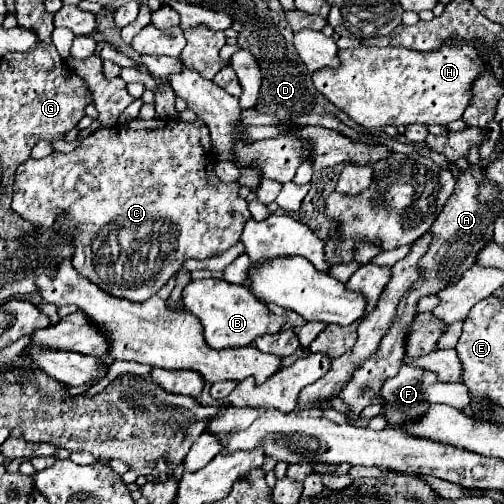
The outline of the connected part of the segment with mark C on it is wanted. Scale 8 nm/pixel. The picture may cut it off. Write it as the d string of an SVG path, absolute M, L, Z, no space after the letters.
M134 119L130 123L118 125L118 127L106 127L106 129L96 129L88 139L84 139L72 153L52 153L50 157L44 159L26 159L22 165L16 169L16 179L14 179L14 199L12 199L12 209L26 221L30 221L34 227L42 229L58 229L58 233L66 235L72 239L74 245L74 267L88 277L92 283L96 283L100 289L108 291L114 297L122 297L128 301L144 301L152 297L166 281L180 269L180 265L186 259L210 259L214 255L220 255L222 251L230 249L232 245L238 243L240 229L244 227L244 221L248 221L250 211L246 199L238 195L240 185L238 183L222 183L216 173L214 173L214 157L212 157L212 143L208 137L208 127L196 119L194 123L184 123L176 119Z

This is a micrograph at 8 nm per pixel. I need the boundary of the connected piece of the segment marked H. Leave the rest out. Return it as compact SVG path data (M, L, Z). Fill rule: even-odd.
M448 41L440 51L420 53L408 51L404 47L358 47L358 49L342 49L340 51L340 67L318 69L312 73L314 87L340 111L344 111L352 121L366 127L368 131L382 129L386 125L410 125L410 123L436 123L448 125L462 117L464 109L470 103L470 89L476 73L480 73L482 61L472 45L466 41Z

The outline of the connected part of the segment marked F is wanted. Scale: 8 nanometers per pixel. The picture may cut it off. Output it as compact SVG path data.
M402 365L394 379L384 381L380 395L384 395L384 399L388 401L388 421L396 425L404 421L404 417L420 417L420 413L424 413L424 409L428 409L428 405L432 403L446 403L456 409L464 409L470 403L468 389L462 383L440 383L436 379L436 373L410 365Z

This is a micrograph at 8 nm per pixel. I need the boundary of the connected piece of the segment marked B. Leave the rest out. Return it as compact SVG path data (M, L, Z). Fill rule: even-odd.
M202 279L192 281L182 291L184 307L196 315L204 327L204 339L212 349L226 347L246 347L256 337L266 333L276 333L286 323L284 317L274 315L264 303L252 299L252 293L244 285L234 285L224 279Z

